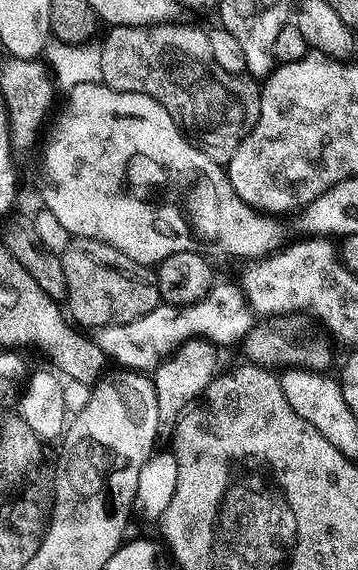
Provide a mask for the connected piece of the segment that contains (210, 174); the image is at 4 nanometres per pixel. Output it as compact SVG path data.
M101 81L94 82L78 82L70 90L70 95L66 98L66 103L62 106L62 111L58 114L58 119L54 122L54 127L45 135L46 147L42 150L42 203L41 205L48 211L52 212L52 216L56 216L56 220L60 220L60 224L64 224L64 228L70 235L75 238L95 238L98 242L108 244L112 248L116 248L120 252L124 252L124 256L128 256L128 260L136 260L142 266L151 268L157 267L158 263L163 262L168 256L172 256L176 252L196 252L207 256L215 256L214 254L227 254L230 258L246 258L245 260L257 260L265 258L287 245L286 226L282 222L277 222L274 218L269 218L266 214L261 214L261 209L255 208L251 203L240 200L240 196L236 196L236 192L232 188L227 171L222 170L215 159L210 158L201 148L189 141L173 116L166 111L156 100L152 100L152 96L147 94L137 94L136 92L120 92L102 85Z

